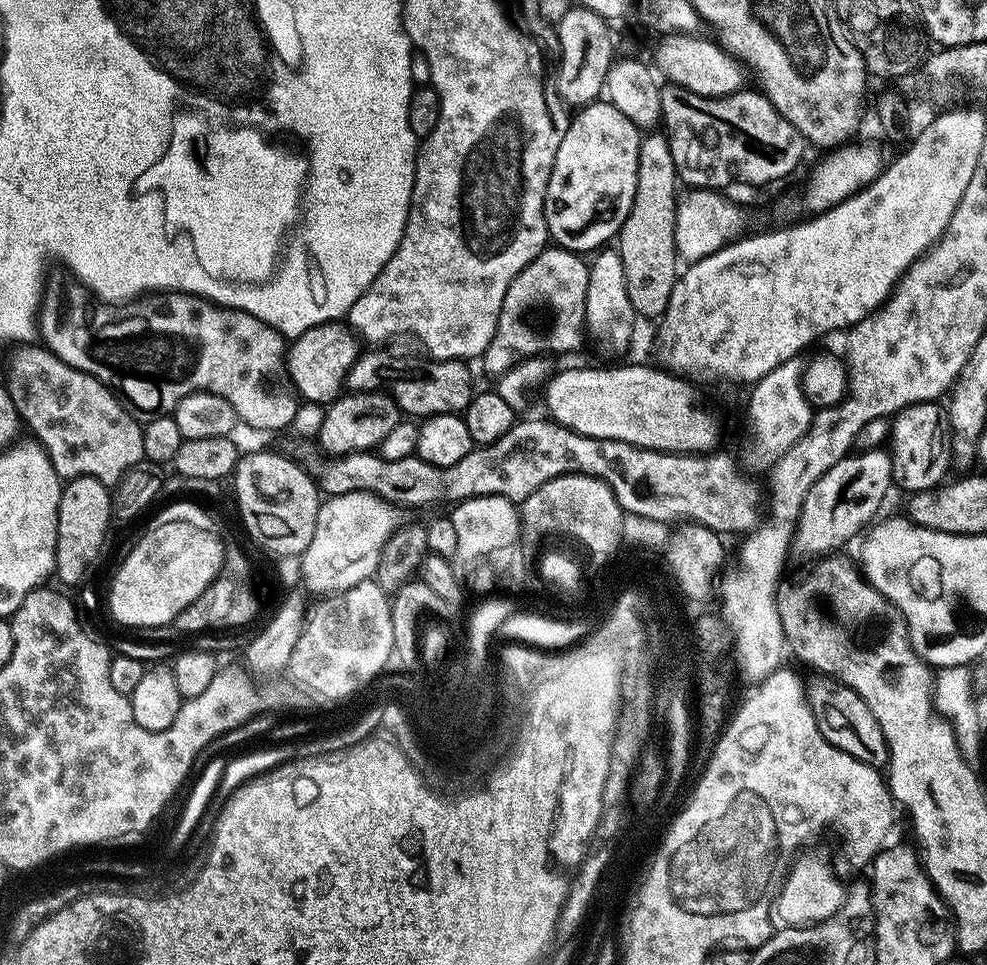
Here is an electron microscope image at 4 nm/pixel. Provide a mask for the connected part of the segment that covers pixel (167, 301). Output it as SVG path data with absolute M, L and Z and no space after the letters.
M87 287L76 288L52 288L43 293L38 307L38 336L45 340L41 341L48 351L62 358L62 362L98 377L112 389L120 405L141 425L149 424L159 416L173 415L178 402L182 402L186 394L195 392L209 392L226 398L241 425L276 432L293 423L301 401L288 374L285 337L266 322L254 318L254 314L224 308L199 294L167 290L157 290L127 302L95 304Z

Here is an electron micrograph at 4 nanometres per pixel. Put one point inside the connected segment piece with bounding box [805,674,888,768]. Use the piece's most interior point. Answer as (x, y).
(845, 720)

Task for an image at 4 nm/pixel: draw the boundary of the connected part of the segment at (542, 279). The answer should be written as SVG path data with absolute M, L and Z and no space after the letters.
M549 246L510 282L506 298L502 298L494 338L490 338L490 346L486 346L482 357L484 368L492 378L503 376L530 356L568 352L579 346L580 339L585 339L584 303L589 265L584 260L583 255Z

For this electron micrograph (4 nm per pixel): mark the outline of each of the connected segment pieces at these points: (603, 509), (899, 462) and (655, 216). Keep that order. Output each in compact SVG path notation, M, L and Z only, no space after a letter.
M569 474L559 476L534 490L524 504L525 515L532 516L541 533L548 528L560 528L560 531L571 531L587 541L595 552L595 557L609 556L619 536L624 536L626 513L614 498L610 486L593 476Z
M939 403L912 404L891 417L891 444L892 478L897 489L905 488L908 494L925 492L945 479L944 471L950 468L950 452L946 447L946 416Z
M654 132L641 139L638 158L638 186L634 206L618 233L618 251L626 274L626 292L631 308L641 319L659 319L669 304L678 279L676 255L676 184L678 173L665 135Z

